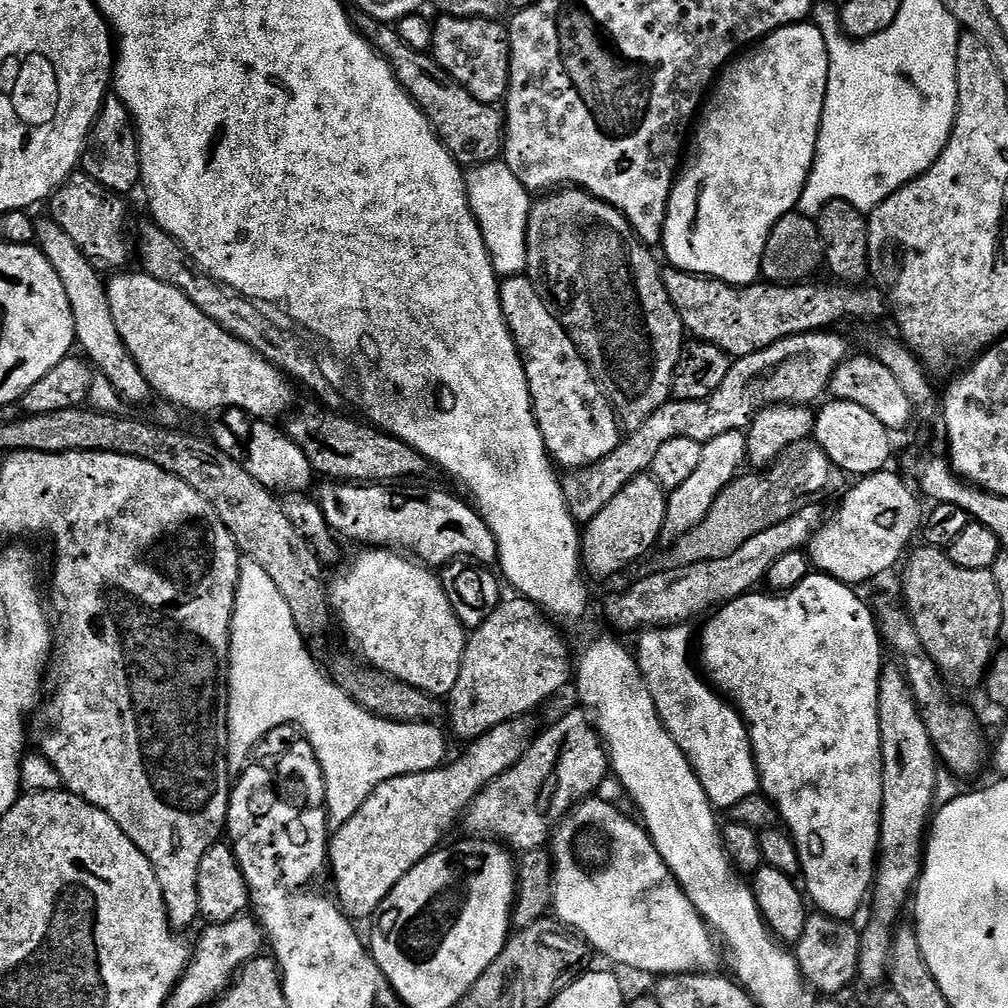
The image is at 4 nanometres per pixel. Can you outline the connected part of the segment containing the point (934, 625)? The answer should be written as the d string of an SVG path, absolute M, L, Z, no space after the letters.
M920 546L914 552L907 557L908 565L907 560L903 565L904 596L902 595L902 603L912 620L914 630L918 632L922 646L930 654L945 681L957 680L964 688L976 688L979 684L981 687L994 659L1002 614L1002 600L998 598L998 586L994 586L991 571L962 570L962 566L954 566L947 551L942 548Z

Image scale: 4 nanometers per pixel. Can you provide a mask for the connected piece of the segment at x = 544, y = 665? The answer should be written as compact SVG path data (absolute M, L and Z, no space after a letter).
M505 599L497 604L495 610L480 623L480 627L467 637L456 681L446 694L446 716L448 712L453 730L462 736L468 736L467 738L475 738L489 728L519 717L516 716L519 712L524 712L527 708L534 707L539 700L554 695L570 680L570 656L568 660L564 640L560 637L561 629L529 600L512 599L516 600Z

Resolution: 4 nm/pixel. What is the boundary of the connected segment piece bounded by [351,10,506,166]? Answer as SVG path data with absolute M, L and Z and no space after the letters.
M363 11L351 13L357 32L367 40L368 45L383 58L398 82L412 95L413 102L424 111L424 117L432 123L432 129L446 150L462 166L490 164L501 159L504 150L503 111L495 104L478 102L470 90L466 90L442 66L438 66L431 54L410 50L402 42L402 34L395 23L372 17Z

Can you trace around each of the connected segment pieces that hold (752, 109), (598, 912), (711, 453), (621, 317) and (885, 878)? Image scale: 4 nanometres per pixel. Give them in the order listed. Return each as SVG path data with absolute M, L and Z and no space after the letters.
M801 22L787 24L776 32L771 32L759 41L751 50L737 55L721 71L698 119L694 124L694 135L690 140L690 151L686 156L686 163L682 171L677 175L675 184L672 185L672 193L668 199L668 211L664 213L664 230L662 233L662 245L664 252L673 269L681 272L690 272L693 276L710 276L714 280L723 280L725 284L743 286L753 283L760 276L760 263L762 254L766 250L768 236L772 228L780 221L787 212L797 211L802 190L806 186L808 176L812 173L812 163L816 157L816 143L820 133L822 122L822 110L826 102L826 90L828 89L828 47L822 38L822 30L815 23Z
M596 799L577 800L559 817L551 833L551 915L563 927L575 932L591 951L593 948L606 959L636 972L671 974L715 969L717 941L664 865L648 833L635 819L632 821L630 817L623 816L614 805Z
M743 429L727 431L703 444L701 461L698 462L697 469L690 474L689 478L686 478L685 482L671 489L667 495L667 512L661 532L665 541L675 540L702 522L720 491L739 475L740 466L747 461L747 454L747 433Z
M575 186L541 195L528 215L526 275L584 355L600 389L628 426L639 424L642 417L670 399L674 370L686 343L686 329L664 285L664 272L648 248L614 205Z
M885 667L880 674L880 745L882 746L882 810L880 811L880 846L876 862L874 877L874 900L876 896L876 916L880 920L872 920L860 932L860 966L859 979L868 984L883 981L888 975L888 954L892 946L893 929L888 928L884 920L890 920L900 912L904 903L909 903L920 879L920 870L924 866L924 850L926 847L926 833L930 828L930 817L934 812L932 798L936 794L936 768L938 757L932 746L932 739L928 727L920 717L920 707L916 704L916 697L912 695L912 687L908 684L908 677L903 667Z

